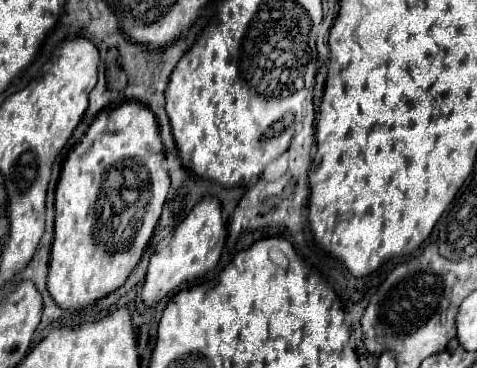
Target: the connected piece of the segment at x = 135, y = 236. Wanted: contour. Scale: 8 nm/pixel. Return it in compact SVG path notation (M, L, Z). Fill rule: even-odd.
M123 102L101 110L89 126L85 138L63 162L55 190L55 238L51 246L47 290L59 308L81 310L125 284L153 236L167 190L169 174L165 168L165 148L153 112L139 102Z

